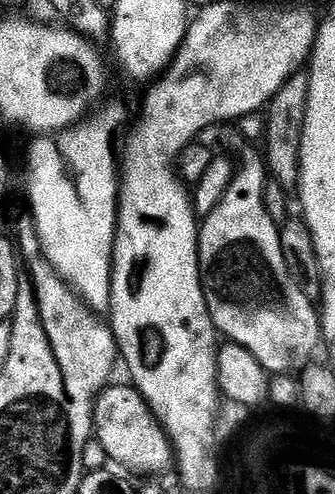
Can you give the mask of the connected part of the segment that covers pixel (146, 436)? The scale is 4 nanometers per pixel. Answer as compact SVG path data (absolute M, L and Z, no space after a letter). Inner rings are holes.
M133 386L110 387L97 396L92 407L92 418L98 435L98 443L106 450L110 459L115 459L122 467L130 471L147 471L150 477L162 475L173 468L176 452L166 430L158 424L158 418L152 414L139 391ZM110 387L110 388L109 388Z

